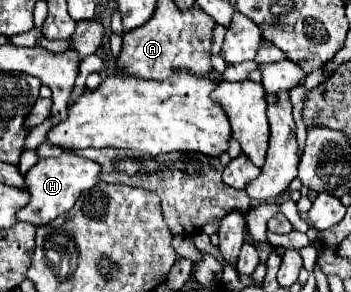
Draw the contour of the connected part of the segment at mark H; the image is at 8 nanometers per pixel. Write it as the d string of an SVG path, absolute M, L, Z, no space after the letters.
M62 152L58 158L40 158L28 172L26 172L26 182L24 188L30 192L30 202L18 210L16 220L28 222L34 226L46 226L46 222L52 222L70 206L74 206L76 198L84 192L90 190L100 182L100 164L94 160L82 158L74 152Z

